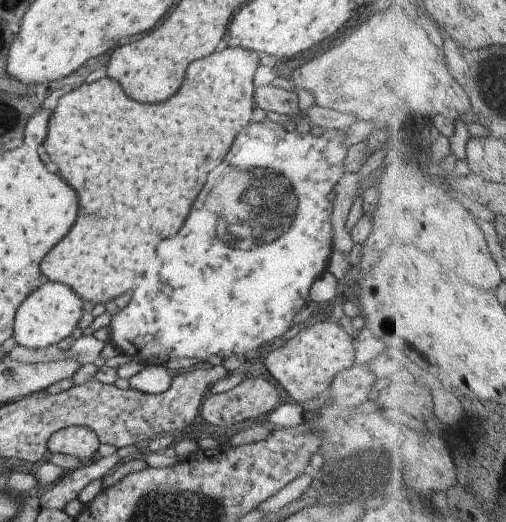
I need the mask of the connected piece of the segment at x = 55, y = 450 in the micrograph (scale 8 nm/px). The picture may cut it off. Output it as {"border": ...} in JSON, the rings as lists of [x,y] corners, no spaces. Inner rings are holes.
{"border":[[[72,426],[55,431],[46,442],[49,454],[65,454],[88,463],[99,448],[95,433],[87,427]]]}

